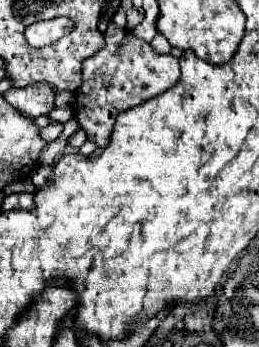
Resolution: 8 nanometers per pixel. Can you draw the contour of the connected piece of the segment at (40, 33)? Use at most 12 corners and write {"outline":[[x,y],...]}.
{"outline":[[70,18],[40,20],[26,28],[32,46],[48,46],[72,32]]}

